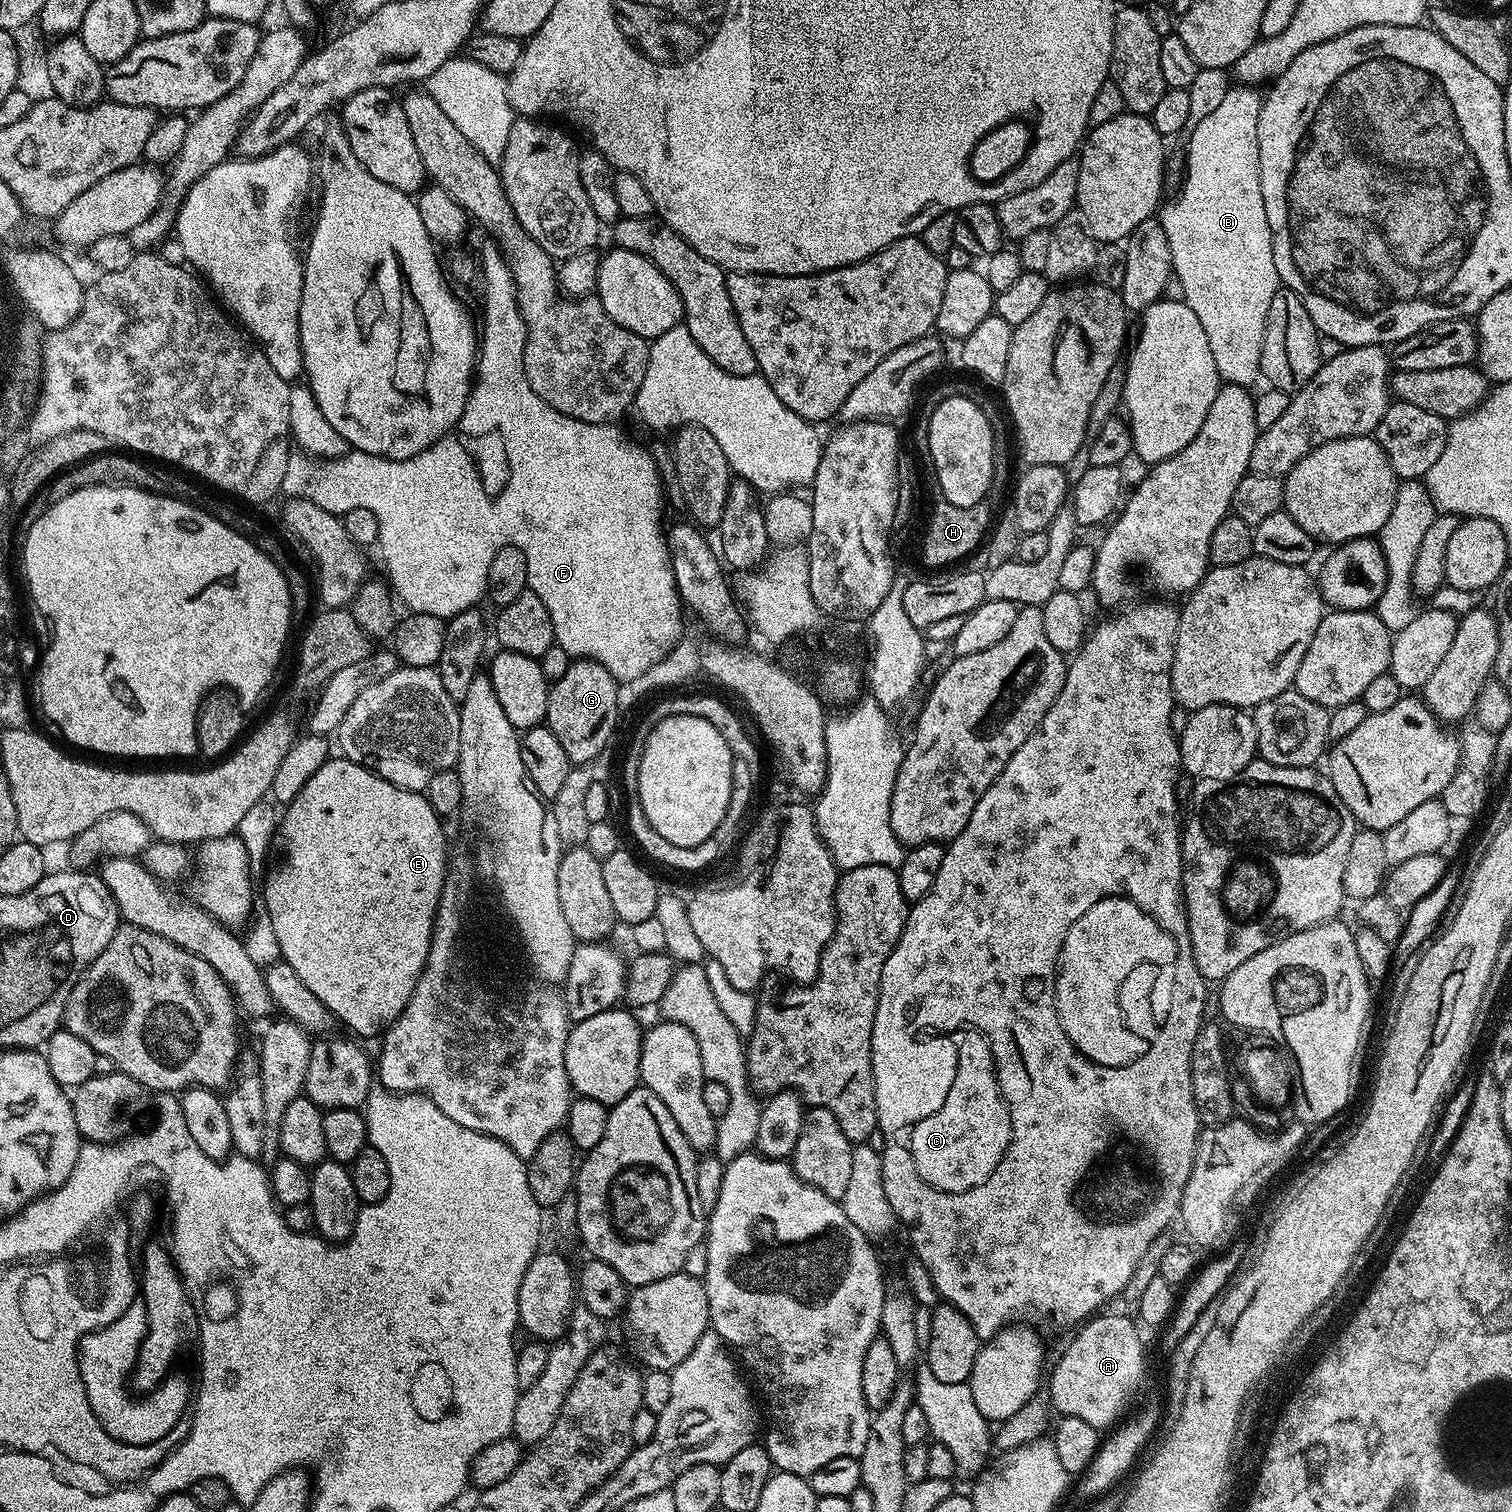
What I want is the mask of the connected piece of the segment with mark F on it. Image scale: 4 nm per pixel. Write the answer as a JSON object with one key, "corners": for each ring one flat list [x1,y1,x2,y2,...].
{"corners":[[482,320,474,383,468,395,466,410,441,440,405,460,391,460,385,456,355,450,348,451,345,456,317,458,296,450,289,455,286,462,282,492,288,498,314,502,314,506,322,506,322,510,330,510,338,517,343,517,344,513,350,510,370,510,374,513,378,518,380,531,378,549,380,548,380,556,384,559,384,568,388,571,387,579,399,603,404,603,409,613,421,612,451,618,457,612,477,607,481,603,479,600,483,601,486,596,488,567,490,562,494,562,494,554,498,554,498,550,502,550,502,546,507,544,518,546,526,554,528,588,536,592,538,598,542,598,542,606,546,606,550,614,550,622,556,635,554,642,562,646,568,656,597,660,602,666,606,666,606,670,610,670,610,674,618,682,634,679,656,666,656,656,660,656,660,652,681,643,680,631,684,628,683,622,680,621,682,601,680,593,676,591,668,541,662,528,660,532,660,507,665,507,666,504,660,475,656,463,652,460,651,451,647,447,639,448,630,437,623,436,615,423,591,425,590,422,567,417,544,402,531,389,524,373,523,351,526,342,527,328,520,328,516,320]]}

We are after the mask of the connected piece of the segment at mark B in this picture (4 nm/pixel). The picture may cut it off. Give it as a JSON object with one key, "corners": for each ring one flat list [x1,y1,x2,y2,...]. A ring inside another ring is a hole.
{"corners":[[1252,86,1229,87,1226,99,1206,118,1191,125,1188,152,1183,153,1184,167,1180,196,1159,209,1158,219,1170,248,1174,279,1182,284,1184,303,1198,314,1202,330,1210,342,1210,354,1218,366,1221,381,1246,389,1261,379,1262,342,1266,318,1274,294,1282,286,1274,266,1274,250,1266,206,1262,202,1260,159,1258,158,1258,118,1262,96]]}

